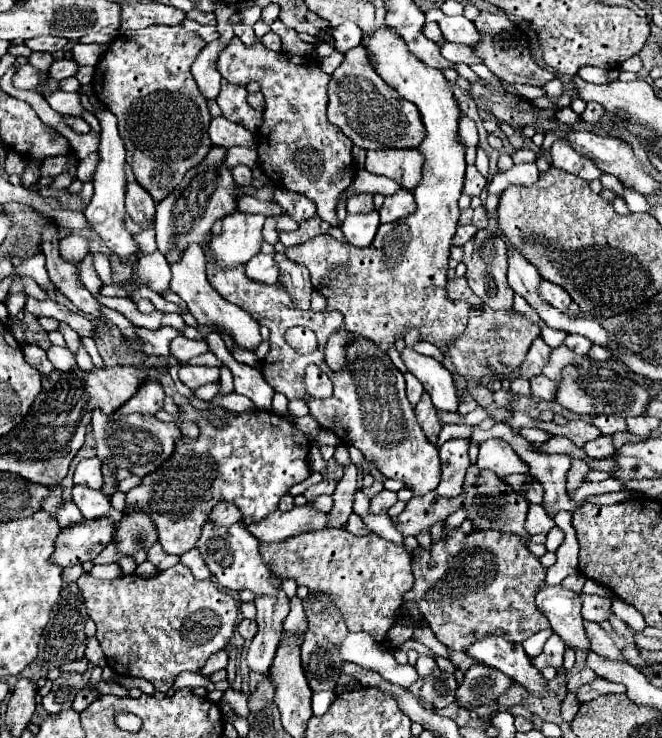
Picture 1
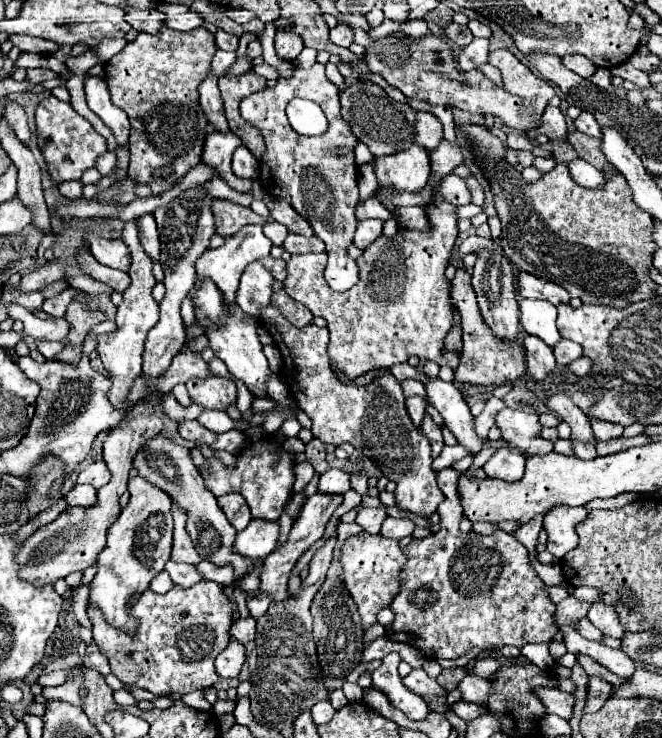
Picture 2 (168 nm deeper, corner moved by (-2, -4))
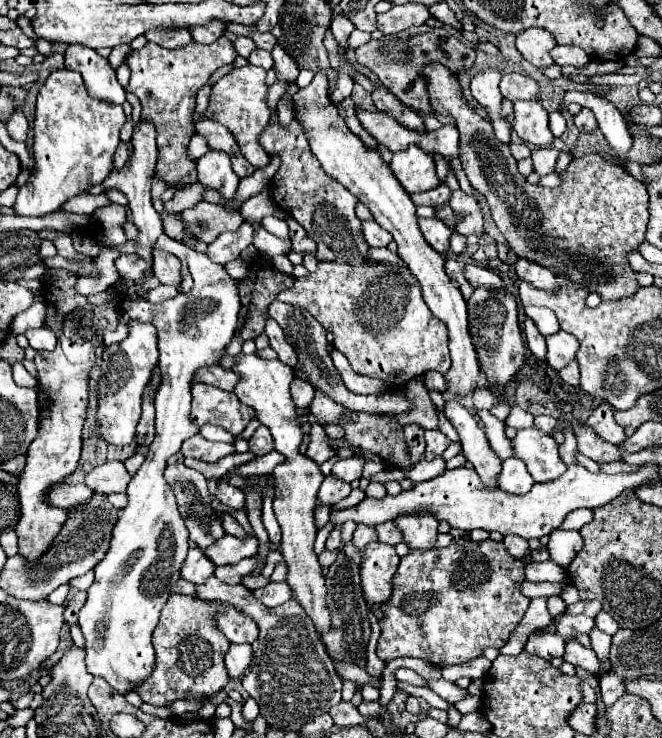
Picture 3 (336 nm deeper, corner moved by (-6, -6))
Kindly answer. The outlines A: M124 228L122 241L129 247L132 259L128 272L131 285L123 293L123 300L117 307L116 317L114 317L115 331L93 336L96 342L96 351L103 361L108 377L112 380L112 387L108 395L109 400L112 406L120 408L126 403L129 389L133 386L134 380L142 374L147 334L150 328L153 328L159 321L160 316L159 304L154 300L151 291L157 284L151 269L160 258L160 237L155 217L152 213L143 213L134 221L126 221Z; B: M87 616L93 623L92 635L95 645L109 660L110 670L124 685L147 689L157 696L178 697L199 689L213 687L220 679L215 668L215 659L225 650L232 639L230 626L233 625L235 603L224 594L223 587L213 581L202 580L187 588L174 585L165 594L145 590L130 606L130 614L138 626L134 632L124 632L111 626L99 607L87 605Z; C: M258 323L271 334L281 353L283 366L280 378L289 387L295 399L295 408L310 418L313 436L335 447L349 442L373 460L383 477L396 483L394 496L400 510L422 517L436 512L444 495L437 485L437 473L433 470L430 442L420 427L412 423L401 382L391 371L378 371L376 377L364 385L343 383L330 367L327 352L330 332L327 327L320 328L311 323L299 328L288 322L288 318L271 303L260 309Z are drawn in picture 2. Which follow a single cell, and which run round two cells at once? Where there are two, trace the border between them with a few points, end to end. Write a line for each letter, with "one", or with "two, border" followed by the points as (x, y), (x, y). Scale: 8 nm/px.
A: two, border (134, 221), (140, 245), (154, 262)
B: one
C: one

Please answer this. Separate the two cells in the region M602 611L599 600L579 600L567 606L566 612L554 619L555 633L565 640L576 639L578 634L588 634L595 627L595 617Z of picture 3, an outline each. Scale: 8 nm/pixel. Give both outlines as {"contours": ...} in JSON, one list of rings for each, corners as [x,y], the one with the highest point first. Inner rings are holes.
{"contours":[[[[579,600],[574,602],[566,608],[569,614],[585,614],[591,618],[594,618],[602,611],[602,605],[599,600]]],[[[563,612],[554,619],[555,633],[560,634],[565,640],[576,639],[578,634],[588,634],[595,627],[594,618],[585,614],[569,614]]]]}

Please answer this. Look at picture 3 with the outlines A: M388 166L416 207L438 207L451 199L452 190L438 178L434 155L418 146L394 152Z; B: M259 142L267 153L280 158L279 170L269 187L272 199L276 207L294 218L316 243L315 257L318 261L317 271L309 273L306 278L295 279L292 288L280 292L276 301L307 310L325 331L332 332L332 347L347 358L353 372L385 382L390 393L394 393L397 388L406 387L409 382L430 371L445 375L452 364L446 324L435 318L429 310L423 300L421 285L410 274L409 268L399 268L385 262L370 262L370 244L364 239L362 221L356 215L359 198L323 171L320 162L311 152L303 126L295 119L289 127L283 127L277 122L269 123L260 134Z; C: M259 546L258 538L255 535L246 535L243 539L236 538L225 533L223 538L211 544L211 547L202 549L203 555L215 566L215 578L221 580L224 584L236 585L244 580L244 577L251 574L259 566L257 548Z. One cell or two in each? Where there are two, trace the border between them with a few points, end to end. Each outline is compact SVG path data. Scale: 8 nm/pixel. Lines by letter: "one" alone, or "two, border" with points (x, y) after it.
A: two, border (440, 181), (431, 189), (409, 193)
B: two, border (318, 262), (326, 260), (350, 263), (352, 265), (369, 262)
C: two, border (254, 556), (252, 555), (234, 563), (217, 565), (215, 567)

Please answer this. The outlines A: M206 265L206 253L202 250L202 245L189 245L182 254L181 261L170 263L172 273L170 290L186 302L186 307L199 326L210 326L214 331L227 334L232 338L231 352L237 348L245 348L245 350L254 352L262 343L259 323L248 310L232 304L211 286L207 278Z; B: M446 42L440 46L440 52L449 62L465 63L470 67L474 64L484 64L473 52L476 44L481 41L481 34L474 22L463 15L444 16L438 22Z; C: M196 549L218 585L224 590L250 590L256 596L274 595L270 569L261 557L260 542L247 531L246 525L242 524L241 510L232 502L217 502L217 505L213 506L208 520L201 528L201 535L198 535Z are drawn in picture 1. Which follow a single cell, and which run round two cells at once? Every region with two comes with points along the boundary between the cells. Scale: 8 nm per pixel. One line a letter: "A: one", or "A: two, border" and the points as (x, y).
A: one
B: two, border (446, 41), (464, 44), (472, 49)
C: two, border (208, 520), (210, 519), (216, 525), (222, 526), (237, 522), (241, 523)

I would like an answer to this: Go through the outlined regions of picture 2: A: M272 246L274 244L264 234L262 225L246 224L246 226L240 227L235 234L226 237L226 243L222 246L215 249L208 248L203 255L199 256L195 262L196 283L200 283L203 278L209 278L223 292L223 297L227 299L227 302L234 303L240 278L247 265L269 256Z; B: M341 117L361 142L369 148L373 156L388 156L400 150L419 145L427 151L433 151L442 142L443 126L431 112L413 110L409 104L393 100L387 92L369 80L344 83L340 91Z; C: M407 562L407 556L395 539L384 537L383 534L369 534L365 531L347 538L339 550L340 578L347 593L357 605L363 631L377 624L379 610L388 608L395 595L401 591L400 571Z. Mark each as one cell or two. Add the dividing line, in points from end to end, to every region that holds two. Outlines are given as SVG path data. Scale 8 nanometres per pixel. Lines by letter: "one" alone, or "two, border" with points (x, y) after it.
A: one
B: one
C: one

